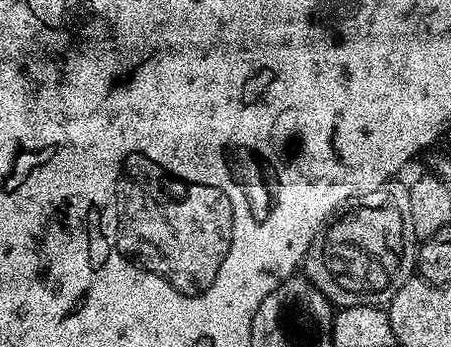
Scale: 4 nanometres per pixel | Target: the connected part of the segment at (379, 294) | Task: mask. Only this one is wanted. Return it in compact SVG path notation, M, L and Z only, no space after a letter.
M390 180L375 192L359 196L352 204L342 205L336 217L326 225L319 250L320 246L321 266L329 273L329 283L323 290L338 307L388 304L395 292L399 292L399 288L415 274L419 240L412 230L409 186L401 180Z

